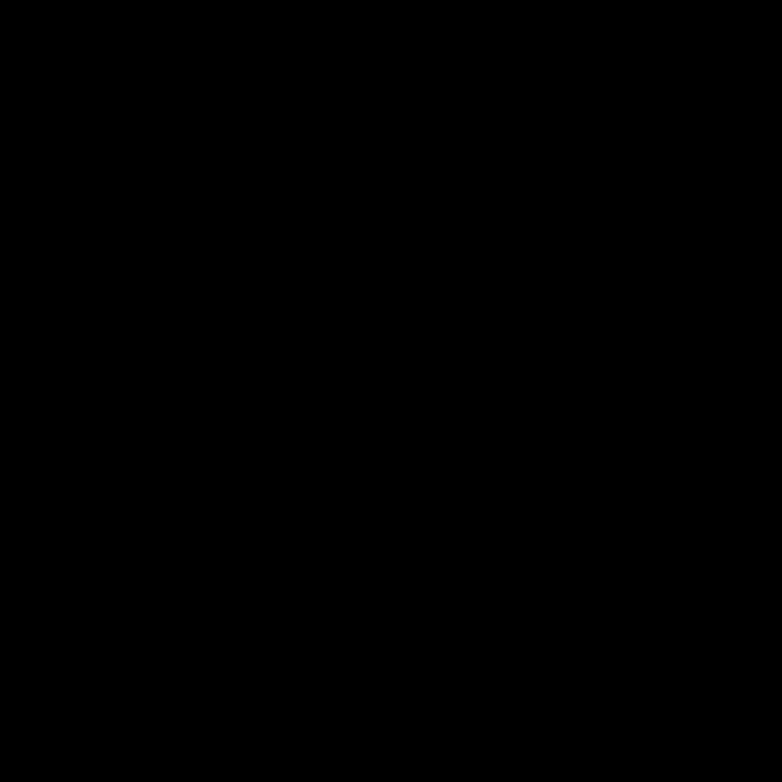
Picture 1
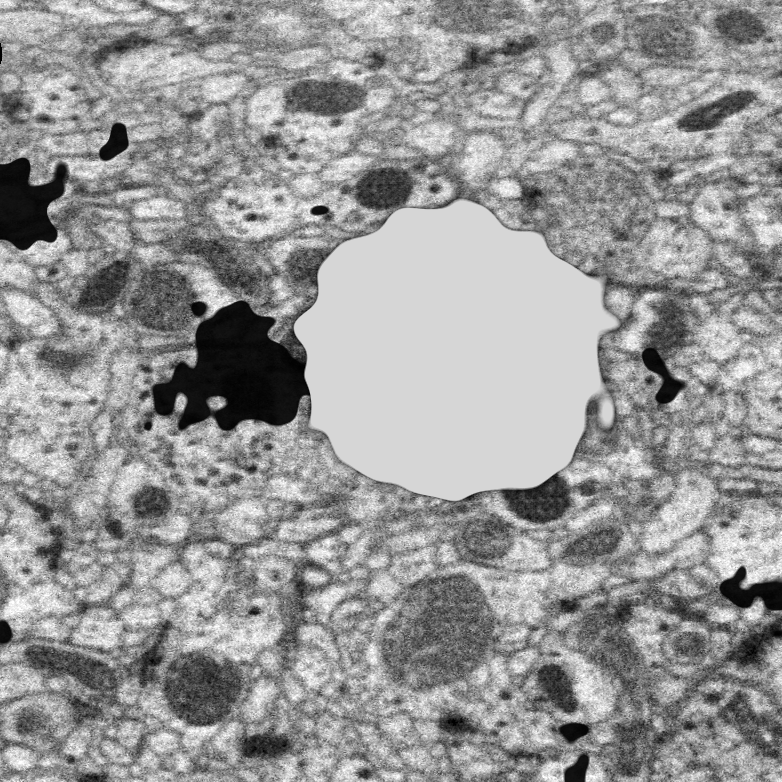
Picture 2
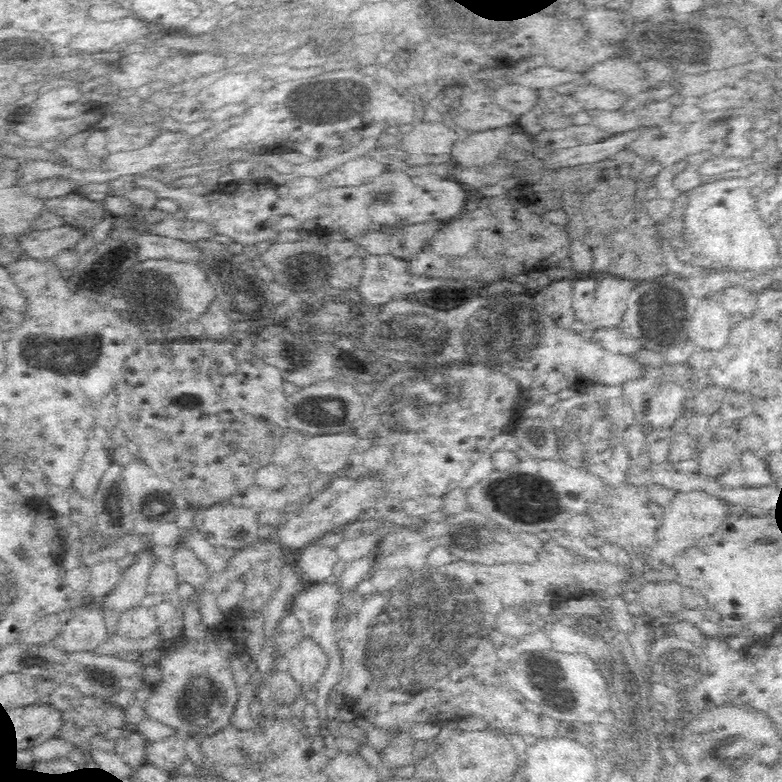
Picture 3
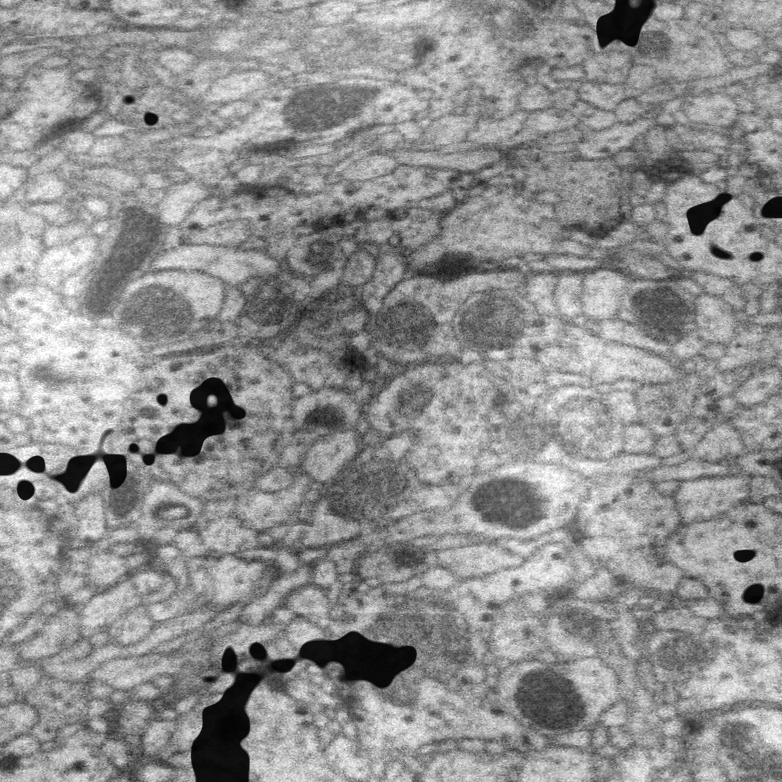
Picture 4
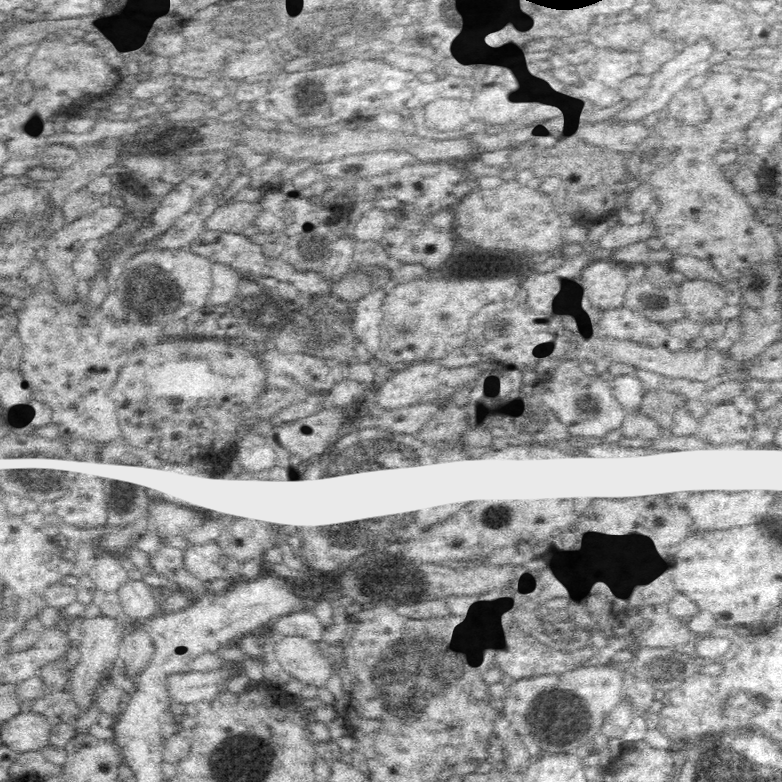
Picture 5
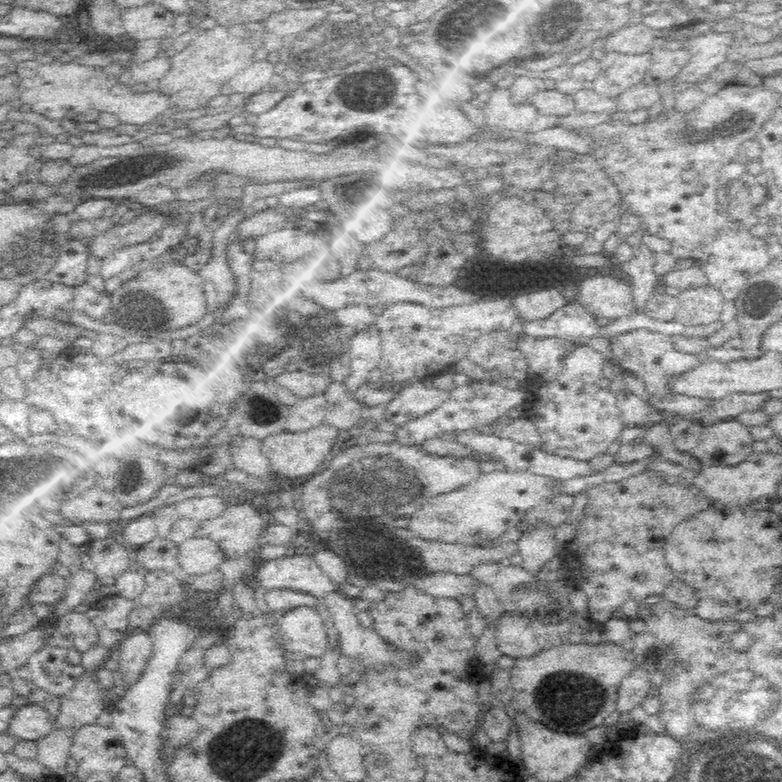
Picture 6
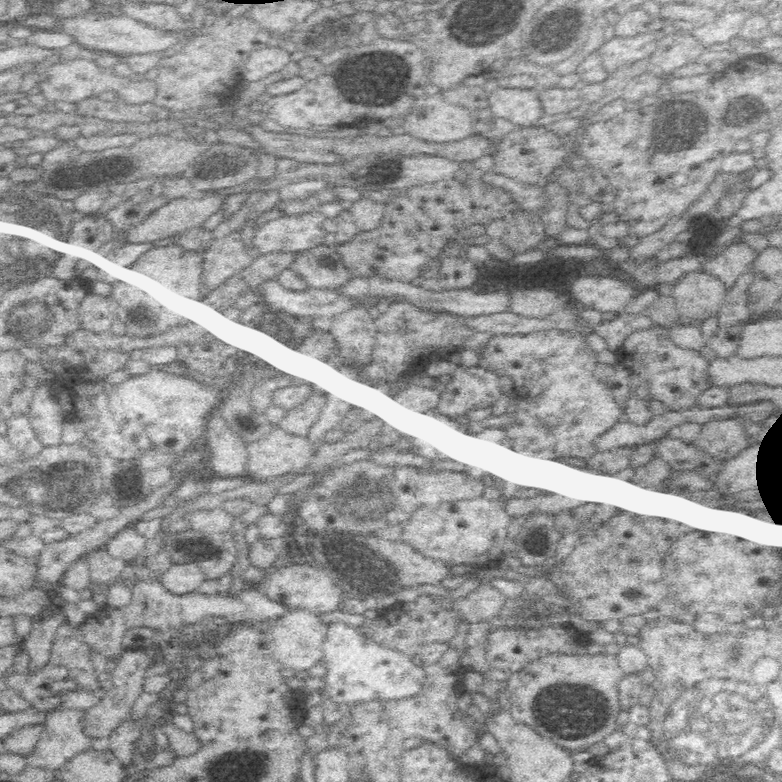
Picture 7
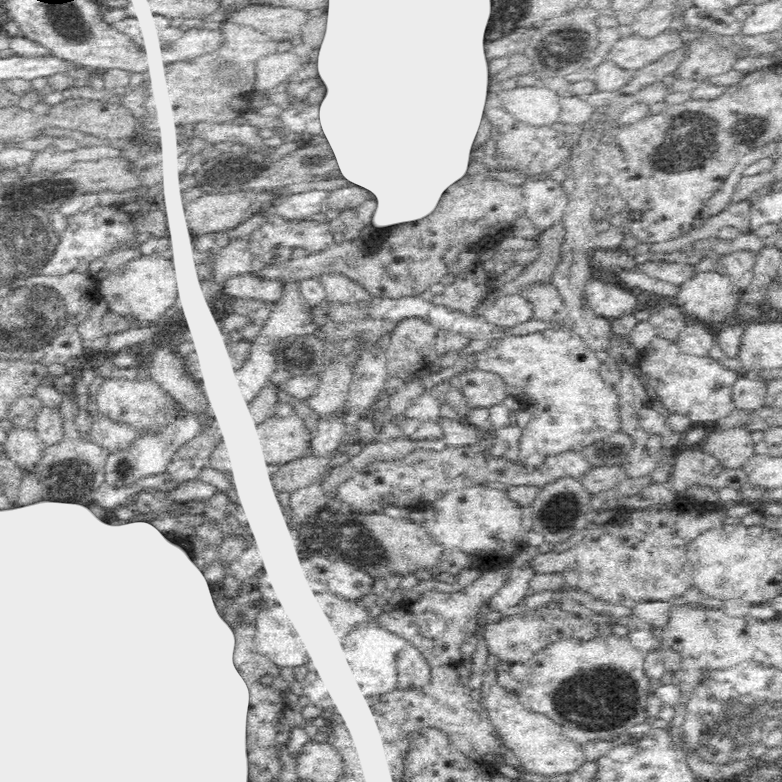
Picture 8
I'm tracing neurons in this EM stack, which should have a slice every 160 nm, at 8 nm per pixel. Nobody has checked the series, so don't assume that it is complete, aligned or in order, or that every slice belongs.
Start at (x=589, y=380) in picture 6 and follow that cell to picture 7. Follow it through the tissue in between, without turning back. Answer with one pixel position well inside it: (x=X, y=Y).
(x=564, y=409)

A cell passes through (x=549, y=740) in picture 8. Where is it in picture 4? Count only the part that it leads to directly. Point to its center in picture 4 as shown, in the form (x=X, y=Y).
(x=557, y=773)

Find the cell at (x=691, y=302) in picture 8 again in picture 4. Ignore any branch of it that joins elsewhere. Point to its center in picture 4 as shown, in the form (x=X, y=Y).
(x=716, y=323)

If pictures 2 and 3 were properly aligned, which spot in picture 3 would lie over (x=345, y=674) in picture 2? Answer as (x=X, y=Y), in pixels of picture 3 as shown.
(x=339, y=675)

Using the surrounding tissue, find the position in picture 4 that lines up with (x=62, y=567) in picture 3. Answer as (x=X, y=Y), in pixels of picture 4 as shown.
(x=62, y=566)

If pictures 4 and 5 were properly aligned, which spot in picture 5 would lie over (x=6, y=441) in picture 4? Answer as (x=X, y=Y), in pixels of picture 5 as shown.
(x=0, y=436)

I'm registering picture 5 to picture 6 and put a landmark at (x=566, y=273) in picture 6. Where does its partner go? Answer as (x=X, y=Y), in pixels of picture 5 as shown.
(x=563, y=260)

